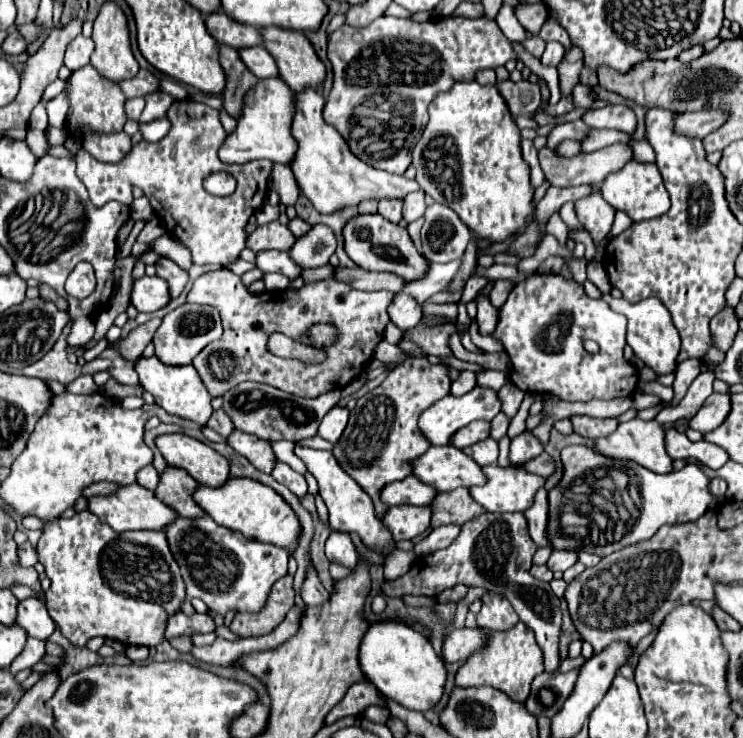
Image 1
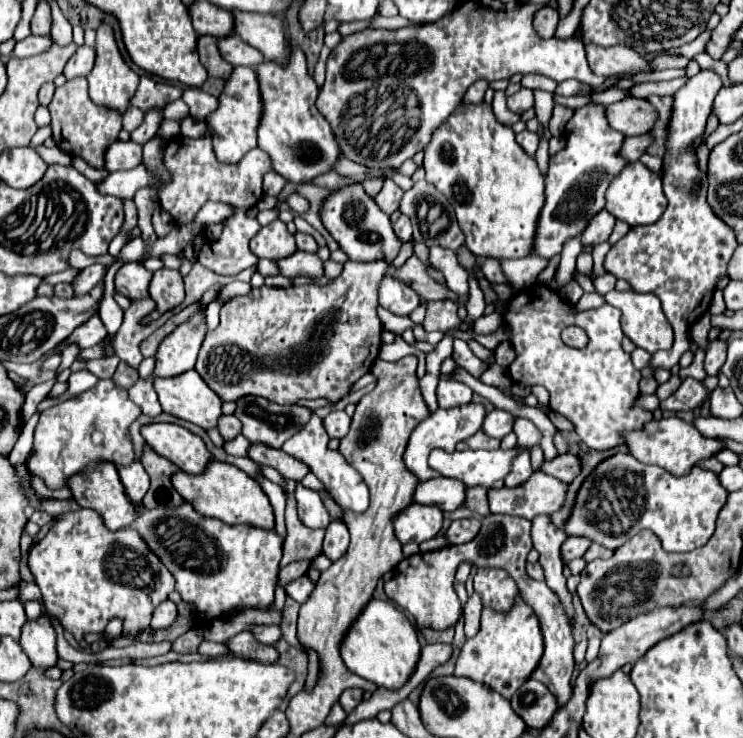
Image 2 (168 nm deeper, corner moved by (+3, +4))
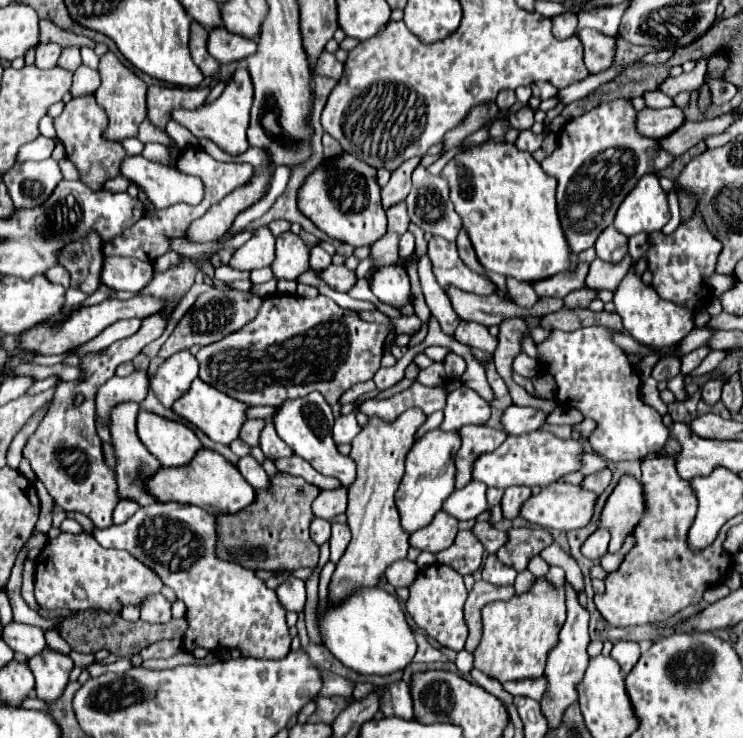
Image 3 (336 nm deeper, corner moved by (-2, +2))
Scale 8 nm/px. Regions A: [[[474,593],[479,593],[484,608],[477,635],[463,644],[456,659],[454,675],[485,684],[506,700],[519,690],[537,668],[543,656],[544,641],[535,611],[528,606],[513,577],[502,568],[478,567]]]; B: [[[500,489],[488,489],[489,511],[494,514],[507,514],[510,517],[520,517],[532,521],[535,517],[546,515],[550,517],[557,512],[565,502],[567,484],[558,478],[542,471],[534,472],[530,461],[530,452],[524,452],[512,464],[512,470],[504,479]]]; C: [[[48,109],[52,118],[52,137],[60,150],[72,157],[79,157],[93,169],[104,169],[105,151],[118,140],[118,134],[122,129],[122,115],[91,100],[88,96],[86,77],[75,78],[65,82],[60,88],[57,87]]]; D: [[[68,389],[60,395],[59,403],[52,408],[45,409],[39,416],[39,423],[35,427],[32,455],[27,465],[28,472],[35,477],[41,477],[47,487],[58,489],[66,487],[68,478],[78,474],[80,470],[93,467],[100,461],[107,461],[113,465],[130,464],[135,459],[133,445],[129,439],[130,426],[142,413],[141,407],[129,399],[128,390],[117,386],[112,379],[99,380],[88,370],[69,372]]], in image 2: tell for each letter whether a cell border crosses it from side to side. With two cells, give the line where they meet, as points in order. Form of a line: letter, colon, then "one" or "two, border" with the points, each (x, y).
A: two, border (518, 592), (514, 597), (511, 607), (505, 612), (497, 611), (488, 605), (484, 606)
B: two, border (533, 473), (526, 481), (514, 488), (504, 486)
C: one
D: two, border (99, 380), (85, 391), (59, 401)

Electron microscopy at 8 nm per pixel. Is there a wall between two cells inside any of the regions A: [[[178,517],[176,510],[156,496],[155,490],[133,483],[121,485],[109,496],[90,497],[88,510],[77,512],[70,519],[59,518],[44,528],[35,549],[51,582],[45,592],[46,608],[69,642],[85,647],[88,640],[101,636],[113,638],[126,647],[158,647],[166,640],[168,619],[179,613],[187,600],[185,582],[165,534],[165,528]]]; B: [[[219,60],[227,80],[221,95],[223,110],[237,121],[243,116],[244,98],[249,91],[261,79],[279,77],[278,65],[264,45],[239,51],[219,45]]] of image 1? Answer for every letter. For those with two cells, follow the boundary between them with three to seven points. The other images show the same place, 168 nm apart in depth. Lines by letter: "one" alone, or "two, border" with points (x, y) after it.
A: two, border (88, 509), (115, 531), (144, 529), (164, 531)
B: two, border (239, 51), (239, 57), (243, 63), (257, 77), (261, 78)

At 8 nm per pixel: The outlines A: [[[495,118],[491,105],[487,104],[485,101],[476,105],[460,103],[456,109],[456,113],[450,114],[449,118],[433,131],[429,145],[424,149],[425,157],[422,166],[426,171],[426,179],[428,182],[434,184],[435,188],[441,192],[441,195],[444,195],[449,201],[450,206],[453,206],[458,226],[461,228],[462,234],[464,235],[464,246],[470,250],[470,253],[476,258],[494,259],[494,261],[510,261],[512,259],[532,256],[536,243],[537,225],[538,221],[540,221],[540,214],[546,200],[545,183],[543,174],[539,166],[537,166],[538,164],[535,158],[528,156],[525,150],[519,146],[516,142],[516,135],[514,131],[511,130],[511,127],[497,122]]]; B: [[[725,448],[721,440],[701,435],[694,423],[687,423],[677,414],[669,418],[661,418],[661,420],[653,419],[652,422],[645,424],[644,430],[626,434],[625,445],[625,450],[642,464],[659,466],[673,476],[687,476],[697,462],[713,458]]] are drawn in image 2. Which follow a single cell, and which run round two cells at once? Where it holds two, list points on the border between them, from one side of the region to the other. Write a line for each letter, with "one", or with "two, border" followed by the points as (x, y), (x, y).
A: one
B: one

